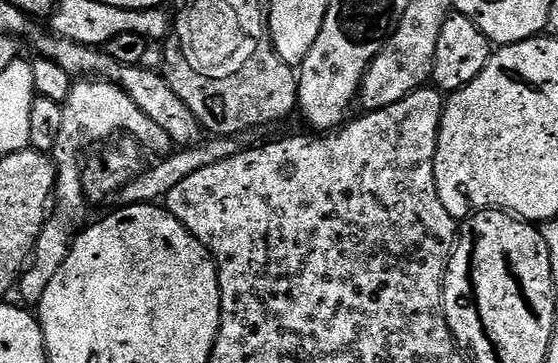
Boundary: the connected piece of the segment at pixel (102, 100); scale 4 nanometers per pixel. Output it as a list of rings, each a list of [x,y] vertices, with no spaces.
[[[83,78],[72,83],[68,98],[62,103],[61,131],[57,137],[57,146],[53,153],[55,162],[55,194],[49,205],[47,220],[43,223],[41,234],[35,243],[35,251],[29,263],[19,277],[17,296],[24,305],[37,306],[45,294],[45,286],[53,282],[53,274],[61,270],[65,258],[69,258],[69,250],[88,223],[89,205],[83,197],[83,164],[79,151],[86,144],[106,142],[120,134],[131,136],[143,145],[148,153],[156,152],[156,157],[170,156],[173,151],[172,140],[161,127],[157,126],[145,114],[129,94],[116,84],[98,78]]]

